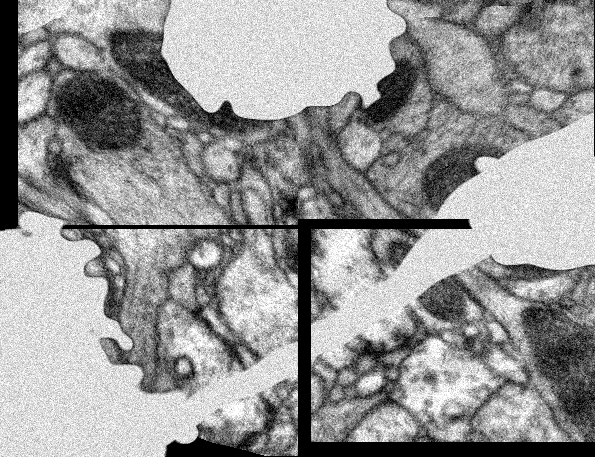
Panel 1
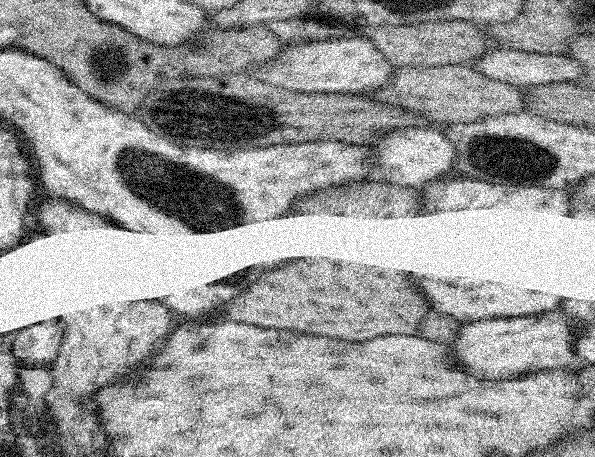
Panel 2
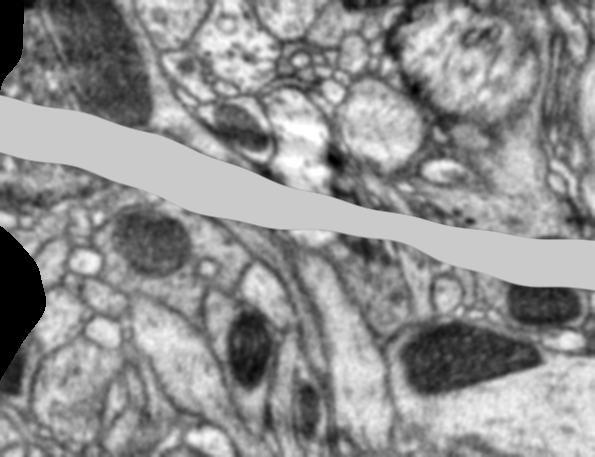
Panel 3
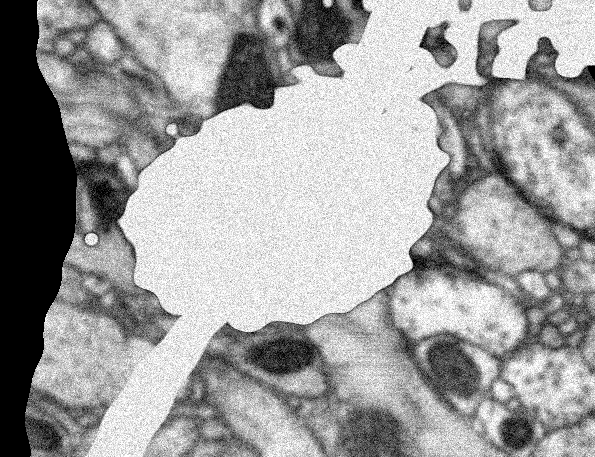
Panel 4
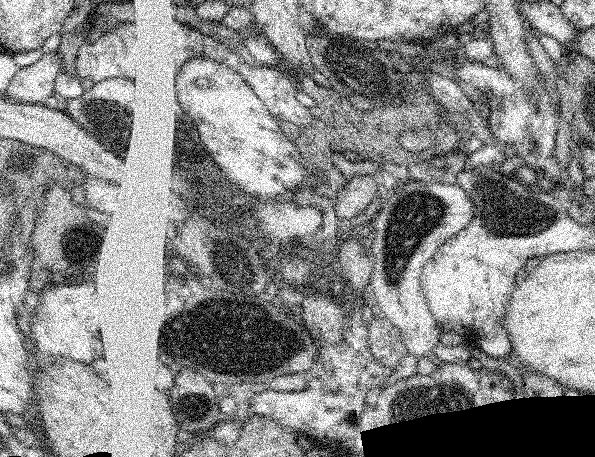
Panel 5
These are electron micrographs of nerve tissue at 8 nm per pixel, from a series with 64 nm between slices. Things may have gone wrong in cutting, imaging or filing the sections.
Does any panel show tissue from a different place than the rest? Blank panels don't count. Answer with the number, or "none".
2

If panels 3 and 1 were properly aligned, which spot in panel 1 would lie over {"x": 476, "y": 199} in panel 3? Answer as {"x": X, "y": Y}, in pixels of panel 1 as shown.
{"x": 186, "y": 218}

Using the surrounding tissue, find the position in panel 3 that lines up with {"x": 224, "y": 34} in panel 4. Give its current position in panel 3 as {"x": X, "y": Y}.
{"x": 540, "y": 374}

